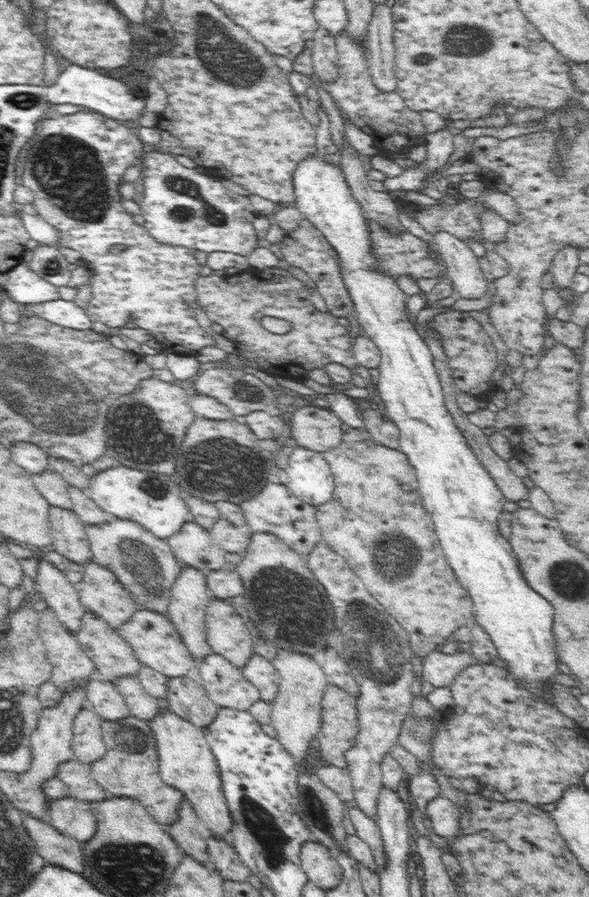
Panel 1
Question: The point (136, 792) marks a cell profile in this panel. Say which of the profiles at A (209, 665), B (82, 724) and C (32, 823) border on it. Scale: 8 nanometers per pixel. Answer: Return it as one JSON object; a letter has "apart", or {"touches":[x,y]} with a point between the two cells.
{"A":"apart","B":{"touches":[101,755]},"C":"apart"}

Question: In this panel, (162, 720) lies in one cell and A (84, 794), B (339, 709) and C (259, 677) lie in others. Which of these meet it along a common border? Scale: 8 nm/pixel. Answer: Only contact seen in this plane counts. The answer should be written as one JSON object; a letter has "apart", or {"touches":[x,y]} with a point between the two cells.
{"A":"apart","B":"apart","C":"apart"}

